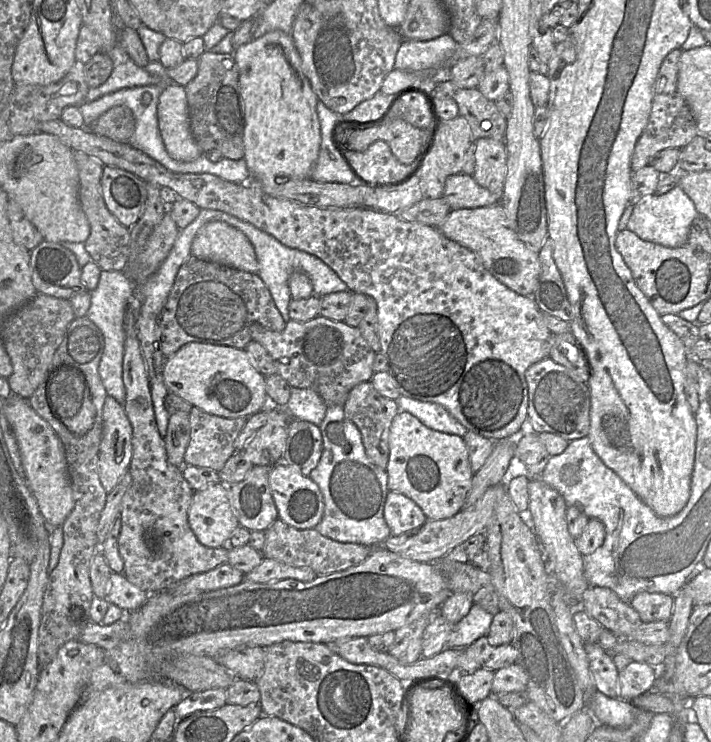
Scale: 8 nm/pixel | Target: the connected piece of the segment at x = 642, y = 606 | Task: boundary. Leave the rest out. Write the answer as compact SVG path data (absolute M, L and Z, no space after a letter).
M637 593L629 603L642 622L669 622L674 608L674 596L663 593Z

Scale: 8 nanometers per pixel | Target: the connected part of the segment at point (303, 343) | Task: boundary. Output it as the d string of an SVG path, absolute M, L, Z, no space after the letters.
M317 315L308 321L289 320L284 330L275 332L264 328L258 323L250 326L252 341L260 343L274 360L277 374L285 379L291 386L296 388L308 388L315 391L327 405L343 405L350 390L357 384L370 381L374 372L373 361L376 352L361 335L358 327L351 327L344 321Z

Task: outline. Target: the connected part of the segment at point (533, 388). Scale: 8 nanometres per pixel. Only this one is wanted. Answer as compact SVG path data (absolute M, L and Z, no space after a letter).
M550 356L525 371L528 386L528 419L535 433L550 432L573 441L588 436L590 429L590 390L573 371Z

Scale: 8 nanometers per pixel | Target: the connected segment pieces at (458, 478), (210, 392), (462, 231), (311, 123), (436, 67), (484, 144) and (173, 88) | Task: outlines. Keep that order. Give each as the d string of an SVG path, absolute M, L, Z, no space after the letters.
M399 411L391 423L386 472L389 490L411 498L428 520L443 520L459 513L474 476L463 437L430 429L407 411Z
M189 342L165 359L162 375L169 392L209 414L248 418L269 402L266 377L257 370L245 349Z
M501 203L451 210L437 228L448 239L473 251L498 281L520 295L533 297L540 276L539 255L519 239Z
M268 32L236 48L233 55L245 104L244 160L251 179L310 178L321 145L316 110L320 99L302 70L291 34Z
M449 33L428 41L403 40L395 57L394 69L428 72L437 79L447 79L447 62L457 46Z
M490 137L475 141L474 180L498 198L502 197L507 170L504 139Z
M176 83L166 85L159 96L158 126L171 158L191 162L204 153L195 142L188 116L185 88Z

